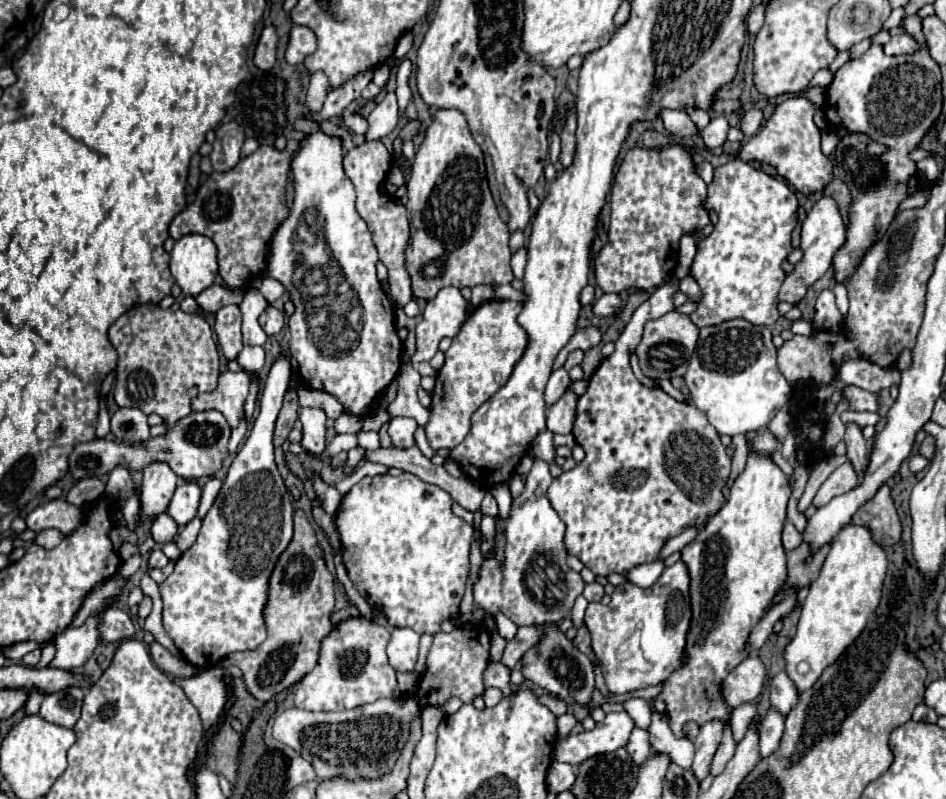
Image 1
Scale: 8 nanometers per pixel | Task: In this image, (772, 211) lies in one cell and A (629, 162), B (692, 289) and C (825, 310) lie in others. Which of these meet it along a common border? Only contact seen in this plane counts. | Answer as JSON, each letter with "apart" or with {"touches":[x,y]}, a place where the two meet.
{"A":{"touches":[705,198]},"B":{"touches":[697,284]},"C":"apart"}

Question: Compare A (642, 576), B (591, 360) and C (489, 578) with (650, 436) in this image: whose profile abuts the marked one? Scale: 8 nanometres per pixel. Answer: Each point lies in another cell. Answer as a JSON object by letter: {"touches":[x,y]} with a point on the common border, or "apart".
{"A":{"touches":[640,564]},"B":{"touches":[596,369]},"C":{"touches":[558,517]}}

